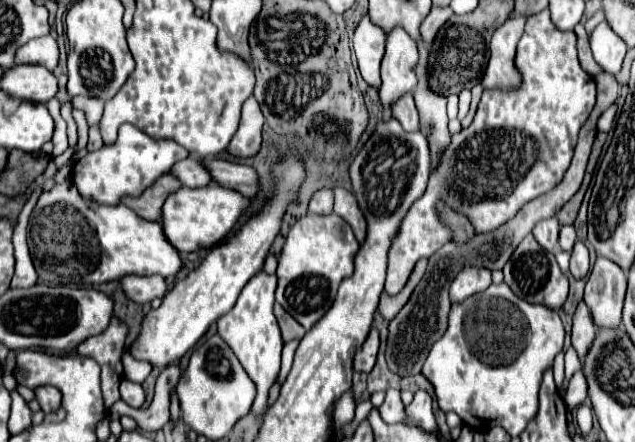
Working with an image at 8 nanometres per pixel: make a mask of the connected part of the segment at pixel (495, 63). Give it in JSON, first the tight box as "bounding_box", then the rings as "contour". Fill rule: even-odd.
{"bounding_box":[482,18,524,90],"contour":[[[524,18],[506,20],[492,36],[490,42],[490,58],[488,66],[482,76],[482,88],[484,90],[508,90],[518,88],[522,84],[520,72],[516,72],[514,56],[516,56],[516,44],[524,32]]]}

